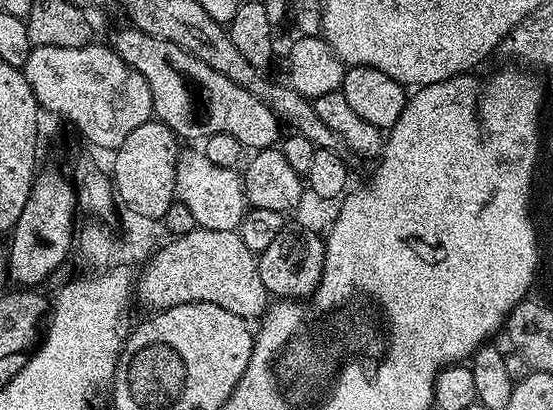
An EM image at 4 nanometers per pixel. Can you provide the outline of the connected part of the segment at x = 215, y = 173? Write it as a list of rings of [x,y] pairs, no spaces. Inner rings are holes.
[[[202,152],[180,153],[175,177],[175,197],[193,212],[196,227],[201,230],[238,231],[249,207],[243,191],[243,175],[238,169],[212,164]]]

